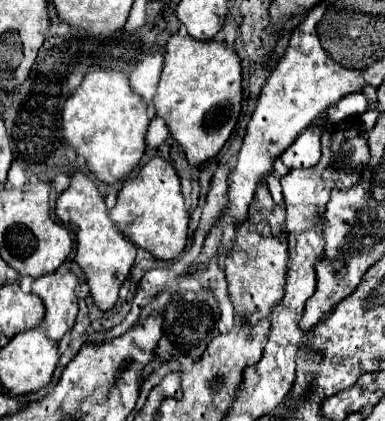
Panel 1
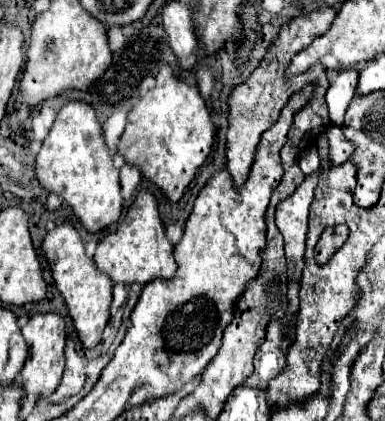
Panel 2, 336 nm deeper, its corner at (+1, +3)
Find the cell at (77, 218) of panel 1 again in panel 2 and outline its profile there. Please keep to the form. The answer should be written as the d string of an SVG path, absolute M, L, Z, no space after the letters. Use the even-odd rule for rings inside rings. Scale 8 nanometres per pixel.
M60 223L50 231L42 243L42 253L52 269L52 279L58 291L64 297L64 305L68 309L68 315L74 323L74 329L78 333L78 339L82 341L84 349L92 349L100 343L102 331L108 323L108 307L112 301L112 281L102 275L92 259L84 253L84 243L78 235L78 231L70 223Z

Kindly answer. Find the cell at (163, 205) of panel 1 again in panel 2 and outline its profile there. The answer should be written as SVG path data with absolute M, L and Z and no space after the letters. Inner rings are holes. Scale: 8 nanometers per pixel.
M140 191L134 199L134 203L130 205L126 217L122 223L118 223L118 227L114 231L110 231L108 235L104 235L96 247L96 253L94 253L94 265L112 279L112 285L118 285L118 283L140 283L140 285L146 285L154 279L172 279L176 275L176 261L172 257L172 243L166 239L166 229L162 225L162 219L158 215L158 205L156 205L156 199L150 191Z

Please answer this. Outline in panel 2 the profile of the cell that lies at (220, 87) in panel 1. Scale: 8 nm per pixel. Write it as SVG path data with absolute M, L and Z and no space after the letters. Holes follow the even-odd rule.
M164 65L156 75L156 87L148 91L128 113L128 125L120 137L118 155L124 159L124 163L138 167L140 173L148 181L152 181L170 203L176 203L184 195L184 189L190 185L190 181L194 179L196 169L210 155L212 143L214 143L214 123L198 87L190 87L182 77L176 77L168 65Z

